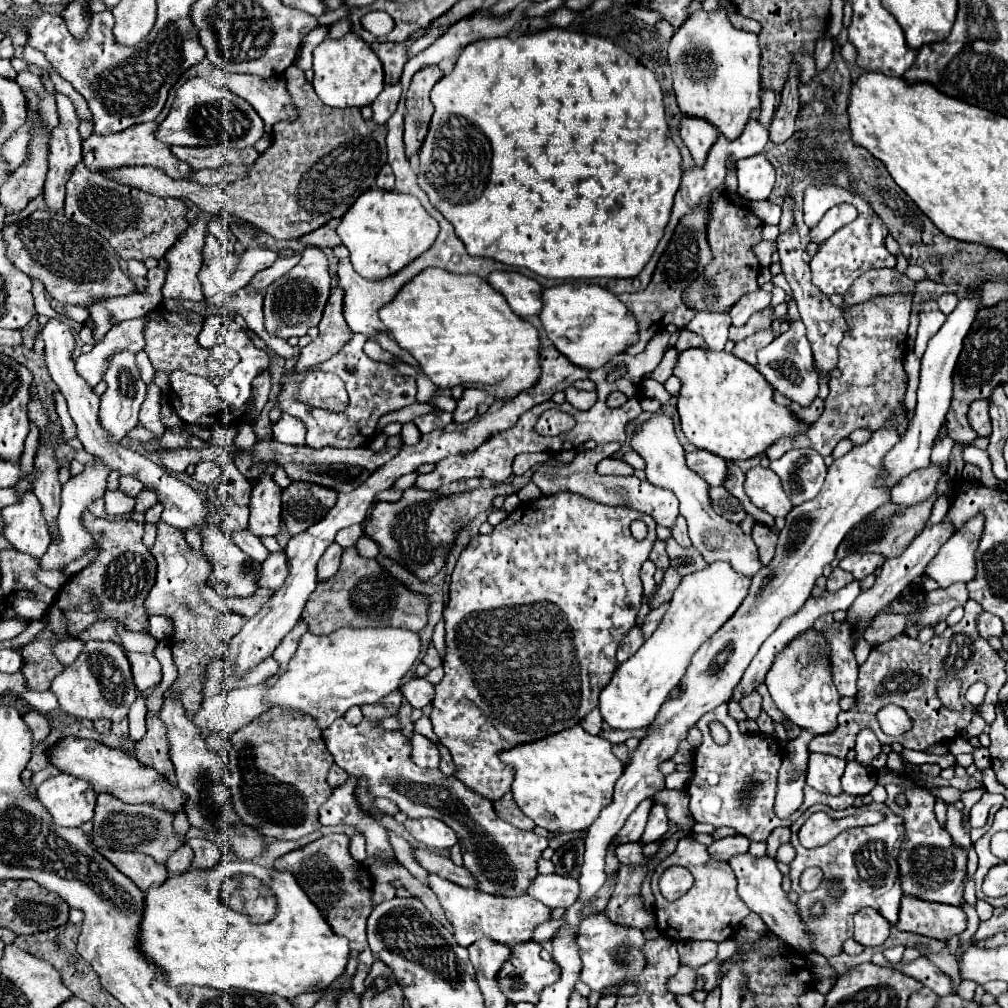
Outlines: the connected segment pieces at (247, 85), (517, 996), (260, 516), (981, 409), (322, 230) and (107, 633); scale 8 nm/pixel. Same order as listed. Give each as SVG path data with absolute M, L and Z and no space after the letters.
M214 67L212 71L216 75L216 85L226 87L234 95L240 95L246 99L254 111L262 117L266 125L274 125L278 121L294 119L296 109L286 93L286 83L280 77L262 79L258 75L236 75L222 71L220 67Z
M536 941L518 943L518 947L512 947L510 959L502 965L502 971L498 971L498 987L510 1003L538 1003L542 987L558 979L558 965L544 961L540 951L542 945Z
M260 475L254 479L250 495L250 525L248 529L256 537L276 537L280 529L280 511L282 511L282 487L274 481L272 475Z
M978 399L970 405L968 421L980 437L990 437L992 421L990 421L990 415L988 415L988 401L986 399Z
M334 219L334 221L326 223L326 225L314 229L312 233L300 237L298 241L300 241L302 245L308 245L308 247L320 247L320 249L324 249L324 247L336 247L336 245L342 243L340 237L336 235L338 223L340 223L340 219Z
M96 621L86 631L80 633L80 639L82 641L90 641L90 639L94 639L94 641L112 641L112 643L122 645L122 641L118 639L118 635L114 631L114 625L108 623L108 621Z

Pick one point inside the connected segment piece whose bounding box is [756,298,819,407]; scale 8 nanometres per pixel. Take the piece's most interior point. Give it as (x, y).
(787, 364)

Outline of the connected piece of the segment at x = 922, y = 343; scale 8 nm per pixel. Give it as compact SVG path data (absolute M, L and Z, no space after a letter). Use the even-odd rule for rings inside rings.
M928 301L922 305L922 313L920 313L920 325L918 325L918 337L916 337L916 347L914 353L918 357L924 355L926 351L926 343L930 341L930 337L936 335L936 331L940 329L940 325L944 323L944 313L940 313L938 309L930 311L932 315L928 315Z

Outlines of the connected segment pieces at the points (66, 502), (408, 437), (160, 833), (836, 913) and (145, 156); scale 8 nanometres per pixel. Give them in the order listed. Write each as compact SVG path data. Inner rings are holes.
M94 457L92 465L86 465L82 473L70 477L68 483L64 483L64 487L62 487L62 509L60 509L60 513L56 517L56 539L50 543L46 555L40 559L40 567L44 571L50 571L50 569L64 571L72 561L80 559L82 555L86 555L94 547L96 541L86 531L86 527L82 523L82 513L88 511L92 501L104 497L104 493L108 491L106 489L106 485L108 485L106 479L108 479L110 473L112 473L112 469L106 467L106 463L102 463L102 459Z
M406 423L406 425L402 427L402 441L404 441L404 445L416 443L418 439L420 439L420 431L418 431L418 427L416 427L414 423Z
M100 793L94 811L94 845L118 851L138 851L150 855L158 865L166 865L166 859L186 843L186 835L174 831L174 815L158 809L150 803L130 805L114 795Z
M814 805L812 809L804 811L796 823L792 825L792 845L796 849L796 859L790 863L790 879L792 879L792 889L798 893L798 909L802 923L806 925L810 939L812 939L812 951L820 953L824 957L832 957L842 953L842 943L852 937L854 933L854 915L864 909L864 907L874 907L878 913L882 913L890 923L894 925L898 919L900 911L900 899L902 899L902 887L898 887L898 851L904 835L904 823L902 817L894 815L890 809L876 805L878 811L886 815L882 823L876 825L866 825L866 827L852 827L848 831L842 831L836 839L832 839L824 847L816 849L806 849L798 841L798 829L802 823L814 813L814 811L824 811L824 805ZM808 867L820 867L824 871L824 883L812 891L806 893L800 889L800 875ZM838 883L842 887L842 893L838 897L830 895L830 885ZM820 899L826 907L826 913L820 919L810 919L808 909L810 905Z
M144 123L144 125L134 125L134 127L128 127L126 131L118 131L114 135L98 135L98 133L92 133L86 141L82 141L82 157L86 157L86 167L90 171L114 171L118 167L134 167L134 165L146 165L146 167L156 167L160 171L164 171L168 177L172 179L188 179L190 177L190 167L184 163L184 161L178 161L172 153L170 153L170 147L166 147L162 141L156 139L154 131L156 131L158 123Z

